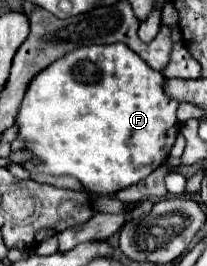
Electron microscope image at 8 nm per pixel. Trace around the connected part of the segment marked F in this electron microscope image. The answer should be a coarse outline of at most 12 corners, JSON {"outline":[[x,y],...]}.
{"outline":[[122,42],[32,78],[30,174],[114,194],[180,132],[164,76]]}

